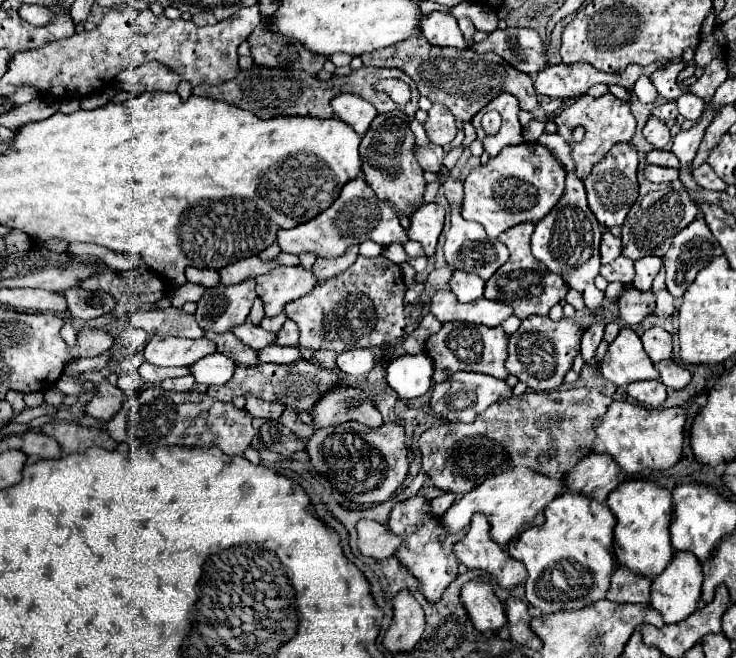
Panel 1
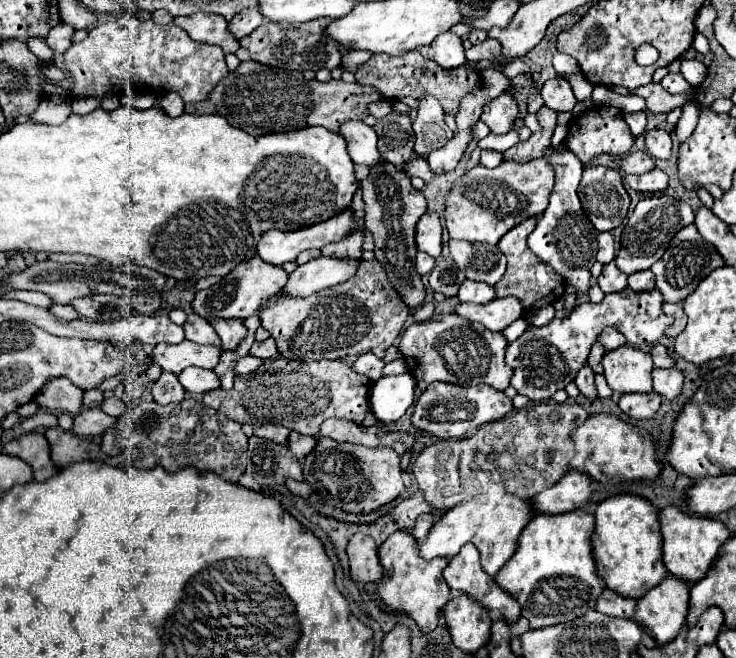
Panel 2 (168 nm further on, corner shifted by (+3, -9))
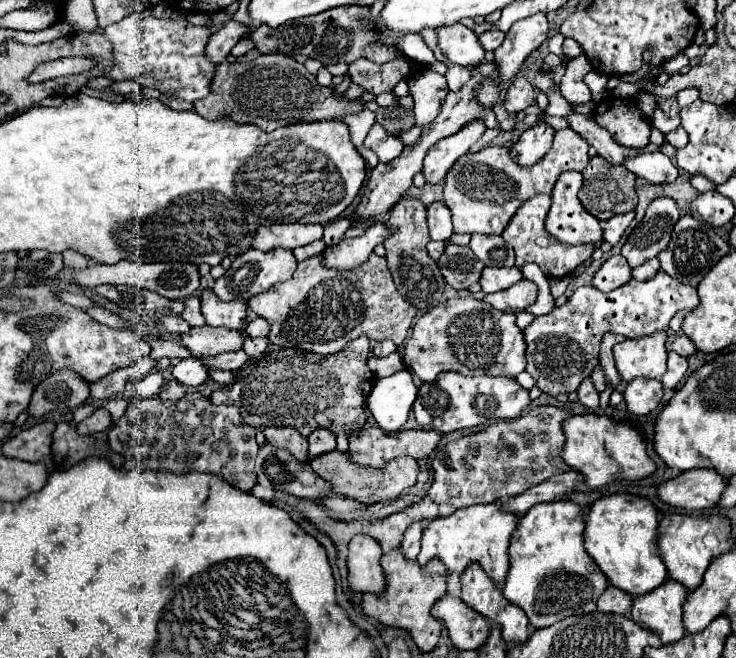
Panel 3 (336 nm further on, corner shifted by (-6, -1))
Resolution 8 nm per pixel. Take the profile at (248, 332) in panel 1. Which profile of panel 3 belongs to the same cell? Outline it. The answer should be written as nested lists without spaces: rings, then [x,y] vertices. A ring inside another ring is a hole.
[[[203,290],[201,310],[209,326],[219,326],[227,330],[241,330],[243,326],[247,326],[247,304],[223,302],[211,290]]]

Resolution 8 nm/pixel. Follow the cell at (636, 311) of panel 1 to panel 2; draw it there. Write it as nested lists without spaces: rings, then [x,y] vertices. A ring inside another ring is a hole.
[[[604,328],[596,342],[602,344],[604,352],[610,352],[610,350],[614,350],[614,348],[618,348],[618,346],[624,346],[624,344],[626,344],[626,338],[624,338],[616,328]]]

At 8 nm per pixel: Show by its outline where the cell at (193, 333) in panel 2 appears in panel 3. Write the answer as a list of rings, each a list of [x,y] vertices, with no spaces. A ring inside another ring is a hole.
[[[195,296],[187,298],[185,300],[185,310],[183,310],[181,318],[185,318],[189,322],[189,326],[193,326],[193,328],[195,326],[205,326],[207,322],[205,322],[205,318],[201,314],[201,300],[195,298]]]

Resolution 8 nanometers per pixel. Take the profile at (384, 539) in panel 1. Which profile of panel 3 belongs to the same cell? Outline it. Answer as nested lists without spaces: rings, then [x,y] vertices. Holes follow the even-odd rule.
[[[357,534],[349,542],[349,586],[357,592],[381,592],[385,586],[385,574],[379,564],[381,560],[381,546],[375,538]]]

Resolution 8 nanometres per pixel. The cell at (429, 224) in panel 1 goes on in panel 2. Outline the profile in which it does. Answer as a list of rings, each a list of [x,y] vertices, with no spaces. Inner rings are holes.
[[[426,212],[416,230],[416,244],[418,250],[438,258],[442,254],[442,224],[436,212]]]

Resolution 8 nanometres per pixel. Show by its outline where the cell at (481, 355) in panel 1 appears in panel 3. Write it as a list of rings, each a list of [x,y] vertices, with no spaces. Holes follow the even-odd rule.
[[[471,296],[451,298],[423,314],[403,350],[405,366],[421,380],[435,382],[439,372],[459,372],[463,376],[511,376],[525,370],[523,332],[515,324],[515,314],[495,310]]]

